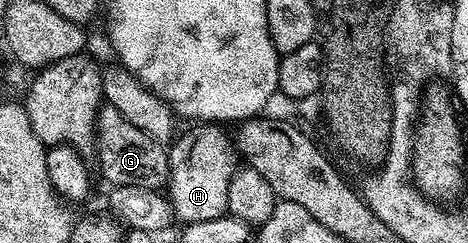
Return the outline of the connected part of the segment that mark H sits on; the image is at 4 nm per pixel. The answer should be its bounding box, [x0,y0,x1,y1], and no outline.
[165,126,237,225]

